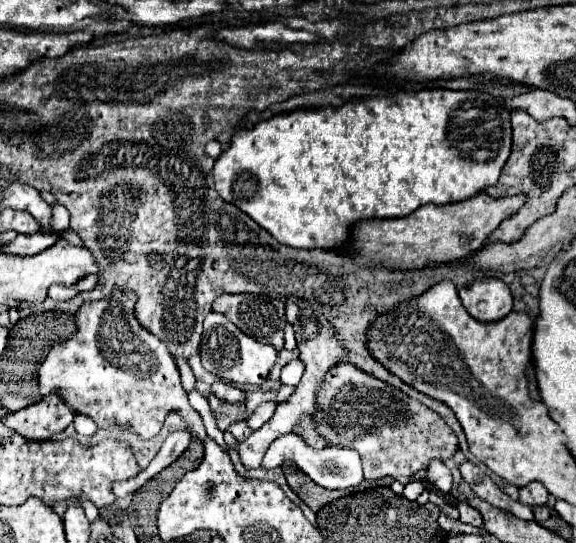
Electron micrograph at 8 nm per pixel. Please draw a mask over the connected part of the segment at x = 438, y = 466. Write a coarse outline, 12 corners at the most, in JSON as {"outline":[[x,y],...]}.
{"outline":[[441,461],[429,465],[427,481],[449,493],[453,489],[451,471]]}

